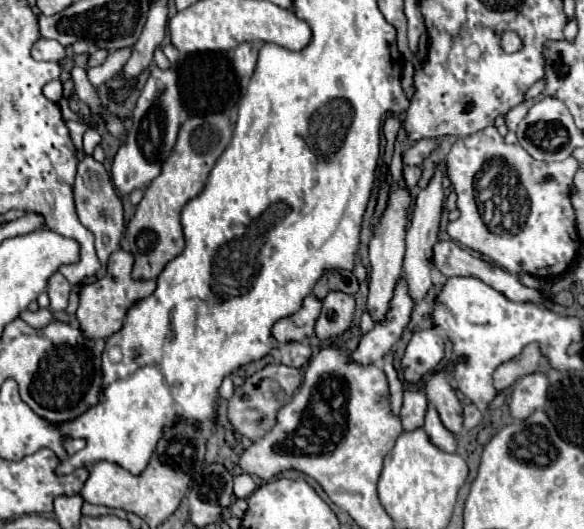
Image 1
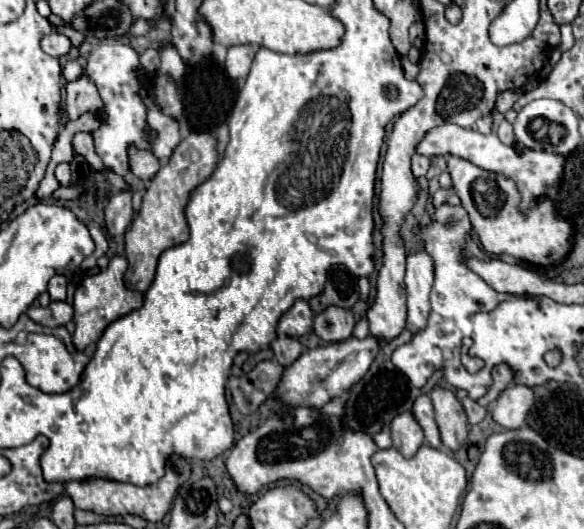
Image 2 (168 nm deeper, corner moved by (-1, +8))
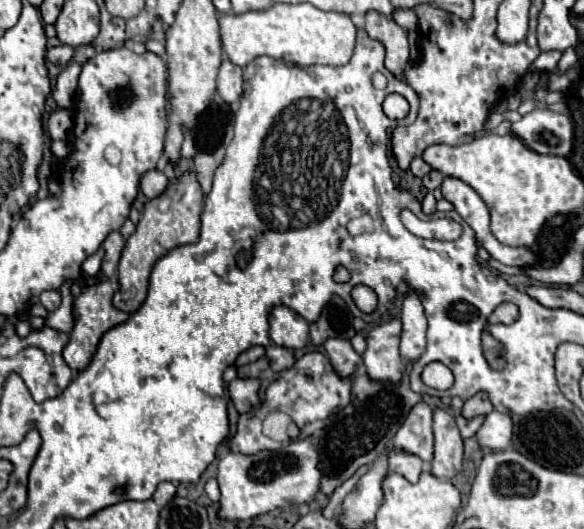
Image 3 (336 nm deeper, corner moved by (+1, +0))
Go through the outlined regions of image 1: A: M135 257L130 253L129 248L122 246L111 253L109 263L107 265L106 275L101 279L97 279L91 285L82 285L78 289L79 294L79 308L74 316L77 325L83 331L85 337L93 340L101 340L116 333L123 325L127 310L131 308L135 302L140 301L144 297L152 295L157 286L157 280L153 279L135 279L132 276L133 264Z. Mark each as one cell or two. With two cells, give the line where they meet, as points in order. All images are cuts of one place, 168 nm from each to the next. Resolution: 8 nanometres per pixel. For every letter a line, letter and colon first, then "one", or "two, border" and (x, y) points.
A: one

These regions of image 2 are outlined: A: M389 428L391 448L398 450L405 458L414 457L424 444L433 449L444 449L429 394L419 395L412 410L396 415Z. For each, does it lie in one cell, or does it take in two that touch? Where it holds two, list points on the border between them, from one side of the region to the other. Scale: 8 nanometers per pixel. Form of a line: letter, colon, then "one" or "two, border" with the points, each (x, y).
A: two, border (411, 411), (424, 435), (425, 443)

